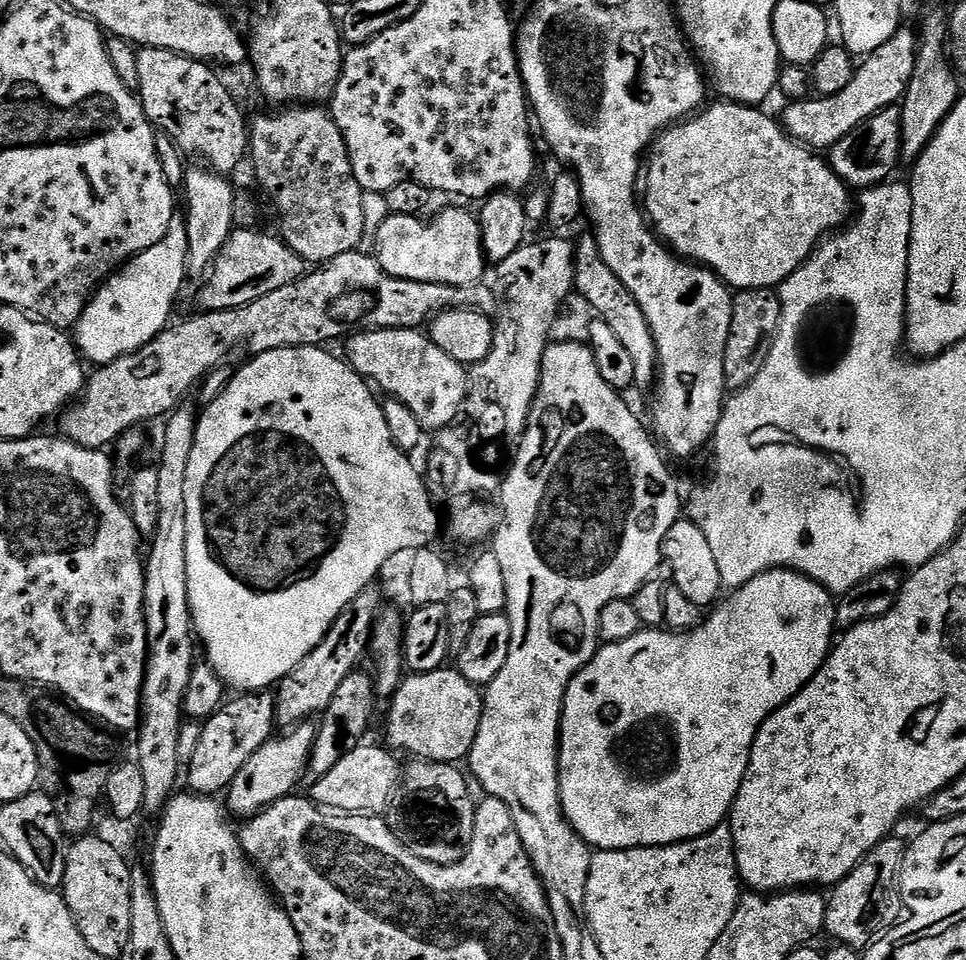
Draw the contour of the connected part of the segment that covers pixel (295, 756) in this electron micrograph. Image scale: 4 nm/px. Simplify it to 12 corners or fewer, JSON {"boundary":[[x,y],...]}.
{"boundary":[[312,722],[273,735],[226,789],[227,811],[251,818],[301,787]]}

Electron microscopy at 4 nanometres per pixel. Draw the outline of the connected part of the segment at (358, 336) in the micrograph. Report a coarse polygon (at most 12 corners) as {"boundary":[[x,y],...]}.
{"boundary":[[414,328],[357,330],[352,369],[425,433],[457,423],[470,372]]}

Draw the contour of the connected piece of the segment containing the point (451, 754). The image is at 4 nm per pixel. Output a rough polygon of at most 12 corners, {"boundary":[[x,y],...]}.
{"boundary":[[455,667],[409,675],[387,743],[456,764],[482,722],[481,689]]}

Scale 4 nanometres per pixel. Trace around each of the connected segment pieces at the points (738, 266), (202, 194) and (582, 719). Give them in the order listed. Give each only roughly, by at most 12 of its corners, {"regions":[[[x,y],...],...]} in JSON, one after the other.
{"regions":[[[756,106],[656,137],[642,207],[729,288],[779,289],[854,200]],[[184,176],[188,263],[211,269],[238,217],[231,179]],[[790,568],[597,647],[560,719],[593,849],[729,819],[834,644]]]}

